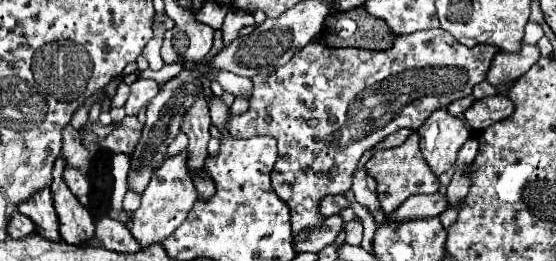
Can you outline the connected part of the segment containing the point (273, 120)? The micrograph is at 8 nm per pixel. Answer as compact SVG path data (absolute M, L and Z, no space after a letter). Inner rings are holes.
M436 28L436 30L424 30L424 32L412 32L412 34L404 34L404 36L396 36L394 38L394 44L392 48L388 50L360 50L360 48L328 48L320 42L310 42L308 46L304 46L300 52L294 54L294 58L276 68L272 74L268 76L254 76L254 92L252 92L252 100L250 100L250 108L248 112L244 112L242 116L232 116L230 122L228 122L228 130L234 138L252 138L252 136L272 136L276 138L278 142L278 160L274 164L274 170L270 174L272 178L272 188L276 190L276 194L288 202L290 210L292 210L292 234L296 236L300 230L308 228L308 226L320 226L320 222L324 220L324 216L320 216L320 210L318 210L318 204L320 204L320 198L324 198L326 194L342 194L346 192L350 186L352 186L352 174L356 170L356 164L360 160L360 156L366 152L366 150L372 150L376 148L386 136L394 134L396 130L400 128L418 128L424 124L424 120L434 112L438 110L440 106L448 106L450 102L458 100L458 98L464 98L472 92L472 86L476 82L482 82L486 78L486 72L488 72L488 66L494 58L498 50L494 46L488 46L488 44L478 44L474 48L468 48L468 46L462 46L460 42L456 42L456 38L452 34L448 34L446 30L442 28Z

